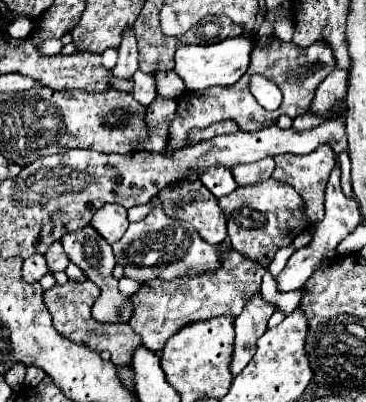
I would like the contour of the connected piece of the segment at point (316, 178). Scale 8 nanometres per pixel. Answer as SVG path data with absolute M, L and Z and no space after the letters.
M319 146L319 150L313 150L311 154L305 154L305 156L297 156L297 154L275 156L275 170L273 170L271 178L291 184L303 198L305 218L309 220L309 224L317 224L323 220L323 214L325 214L325 208L323 208L325 186L327 186L327 180L329 180L329 174L333 168L335 168L335 154L331 154L331 150L327 150L327 146Z

